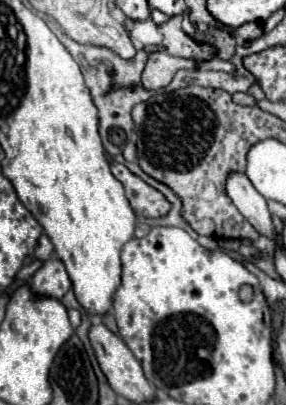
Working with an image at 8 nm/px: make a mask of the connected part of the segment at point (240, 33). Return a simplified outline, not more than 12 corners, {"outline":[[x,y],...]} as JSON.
{"outline":[[245,23],[235,37],[257,39],[263,35],[261,23]]}

